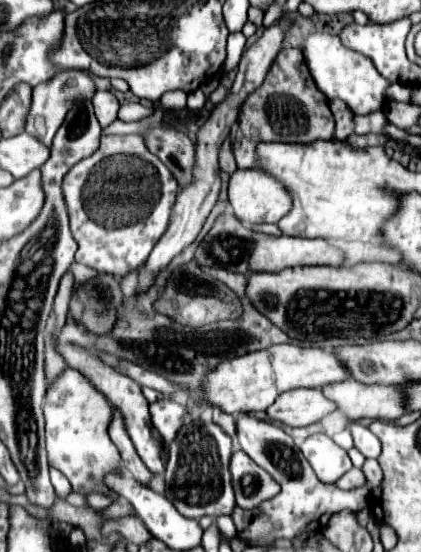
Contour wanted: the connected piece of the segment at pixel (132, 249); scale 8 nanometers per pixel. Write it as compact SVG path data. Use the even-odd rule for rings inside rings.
M142 135L102 137L100 149L92 157L76 163L68 171L62 189L70 215L70 229L78 243L76 261L114 275L126 275L130 269L136 269L140 263L148 259L152 247L156 245L156 241L162 237L170 223L170 211L180 191L168 167L148 151Z

